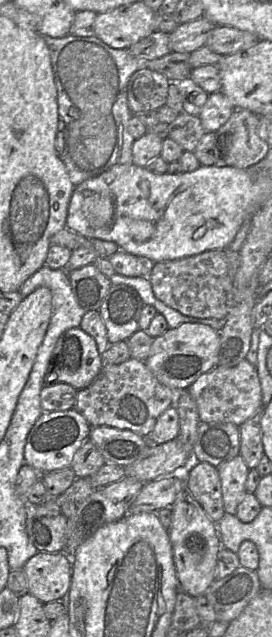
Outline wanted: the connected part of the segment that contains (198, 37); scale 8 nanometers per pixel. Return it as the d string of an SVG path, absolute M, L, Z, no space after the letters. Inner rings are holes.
M204 16L179 25L169 33L171 52L192 53L205 46L209 32L215 27Z

